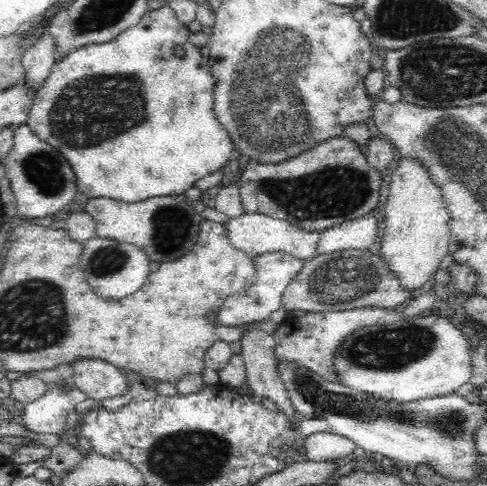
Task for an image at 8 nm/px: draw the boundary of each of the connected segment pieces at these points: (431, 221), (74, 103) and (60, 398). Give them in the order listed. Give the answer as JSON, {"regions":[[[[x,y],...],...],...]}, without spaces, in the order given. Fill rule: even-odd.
{"regions":[[[[401,157],[398,166],[391,170],[390,177],[390,193],[384,213],[384,233],[380,234],[379,240],[382,245],[382,260],[388,263],[388,269],[392,273],[396,273],[396,277],[400,279],[402,289],[410,291],[420,290],[422,285],[433,280],[435,272],[439,269],[440,262],[449,254],[450,242],[450,216],[446,209],[440,188],[432,181],[430,174],[420,165],[420,161],[412,159],[412,157]]],[[[166,5],[157,9],[146,11],[136,26],[131,26],[121,32],[110,42],[86,45],[82,48],[68,52],[66,56],[59,58],[52,66],[48,78],[36,92],[33,103],[27,116],[27,125],[38,135],[40,140],[52,145],[68,159],[74,175],[77,179],[77,191],[86,198],[112,198],[112,200],[134,203],[142,202],[146,198],[170,197],[172,195],[184,194],[193,188],[196,182],[216,173],[223,171],[224,165],[232,154],[233,144],[228,131],[218,122],[213,108],[213,94],[215,80],[211,73],[209,60],[205,58],[200,49],[188,41],[190,31],[187,26],[179,21],[174,11]],[[182,45],[184,55],[178,57],[174,53],[174,46]]],[[[50,383],[38,400],[20,406],[20,417],[24,427],[34,434],[62,436],[68,412],[74,410],[76,404],[84,404],[86,399],[86,394],[76,386],[64,389],[58,383]]]]}

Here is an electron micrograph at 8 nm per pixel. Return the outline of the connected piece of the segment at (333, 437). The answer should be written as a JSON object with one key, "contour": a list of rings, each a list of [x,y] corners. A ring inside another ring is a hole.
{"contour":[[[314,433],[307,438],[308,458],[313,462],[335,462],[354,453],[352,440],[332,433]]]}

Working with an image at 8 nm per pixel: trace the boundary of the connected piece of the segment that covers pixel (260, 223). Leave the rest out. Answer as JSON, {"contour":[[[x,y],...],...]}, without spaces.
{"contour":[[[244,214],[242,217],[230,218],[224,223],[230,242],[235,248],[252,257],[267,253],[282,252],[303,262],[317,255],[318,242],[323,232],[308,232],[284,220],[265,216],[264,214]]]}

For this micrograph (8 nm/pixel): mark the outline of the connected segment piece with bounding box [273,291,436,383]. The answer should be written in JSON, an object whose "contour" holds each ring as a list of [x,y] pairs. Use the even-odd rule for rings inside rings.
{"contour":[[[434,291],[422,293],[415,299],[411,300],[411,303],[402,308],[402,310],[394,310],[394,308],[388,308],[383,310],[382,308],[358,308],[354,310],[344,311],[326,311],[326,312],[314,312],[308,313],[306,316],[300,316],[300,318],[286,319],[283,323],[276,327],[273,337],[275,338],[275,351],[277,360],[283,360],[283,362],[291,362],[298,366],[303,366],[316,374],[319,374],[324,380],[328,382],[340,383],[338,379],[338,373],[334,372],[334,354],[338,350],[340,343],[344,342],[344,338],[348,338],[352,332],[356,332],[359,328],[370,327],[375,325],[390,325],[394,322],[403,320],[405,316],[415,317],[421,315],[428,309],[432,309],[436,295]]]}

